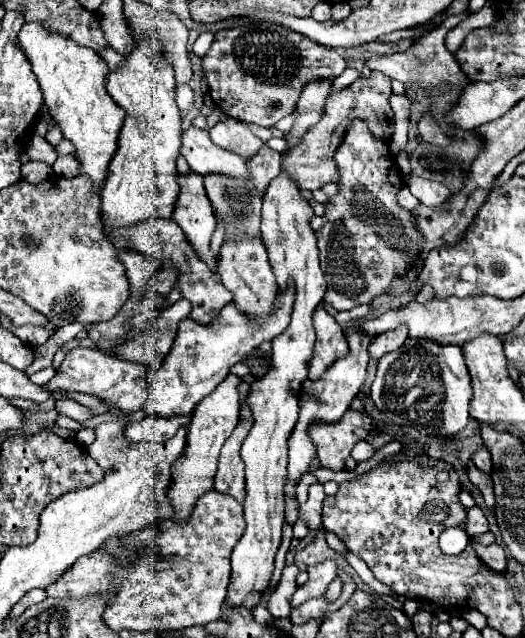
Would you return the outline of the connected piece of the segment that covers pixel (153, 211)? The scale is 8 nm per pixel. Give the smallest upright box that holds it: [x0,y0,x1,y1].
[101,25,181,235]

